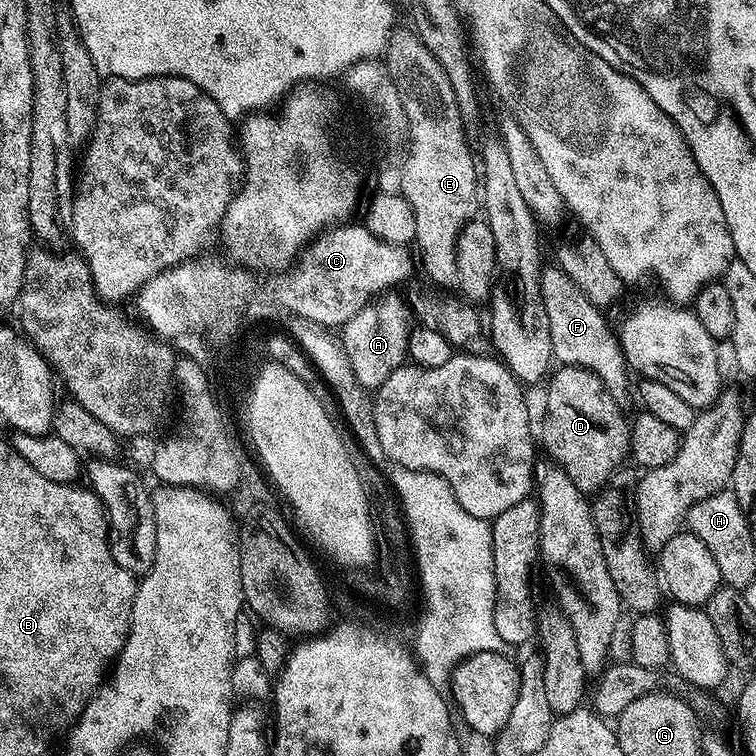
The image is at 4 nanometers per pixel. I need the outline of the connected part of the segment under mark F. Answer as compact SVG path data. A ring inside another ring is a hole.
M555 266L540 269L540 293L542 306L546 306L546 318L550 318L550 346L552 358L557 365L569 368L585 368L597 376L610 390L614 402L627 409L628 376L630 369L624 361L624 352L620 349L617 335L604 321L605 313L576 285L574 278L566 270Z

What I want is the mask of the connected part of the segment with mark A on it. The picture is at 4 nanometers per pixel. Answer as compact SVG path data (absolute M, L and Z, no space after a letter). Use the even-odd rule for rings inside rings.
M384 294L372 301L354 318L342 325L340 340L345 346L346 356L353 367L354 377L362 387L375 390L380 388L405 363L408 356L408 337L410 333L410 311L404 298L398 294Z

